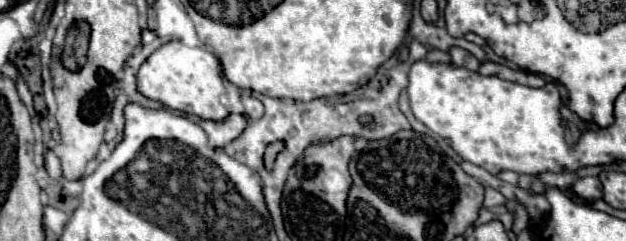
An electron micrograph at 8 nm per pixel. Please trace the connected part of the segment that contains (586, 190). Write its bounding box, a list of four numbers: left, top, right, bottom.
[574,178,602,200]

